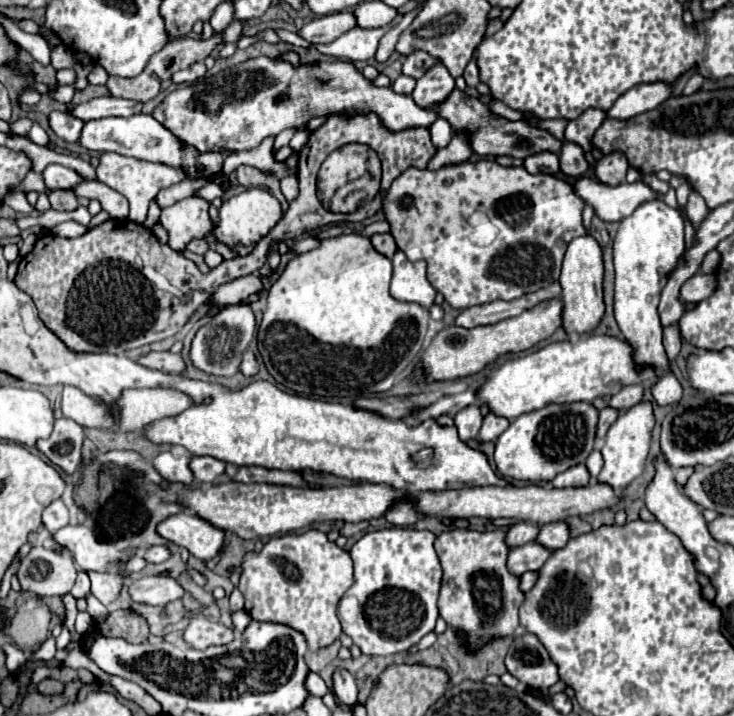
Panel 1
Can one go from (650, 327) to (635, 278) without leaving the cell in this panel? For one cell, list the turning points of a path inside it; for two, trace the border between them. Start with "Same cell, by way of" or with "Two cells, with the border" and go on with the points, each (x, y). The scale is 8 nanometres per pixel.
Same cell, by way of (642, 303)

